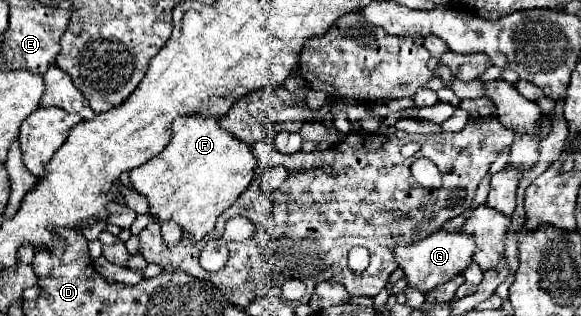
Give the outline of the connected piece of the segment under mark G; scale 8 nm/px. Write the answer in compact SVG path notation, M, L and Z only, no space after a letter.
M436 231L434 235L428 235L426 239L416 241L412 245L406 245L406 247L398 245L394 249L394 255L396 255L398 267L404 271L408 285L426 295L434 287L446 283L448 279L452 279L454 275L464 271L472 263L474 249L476 249L476 245L474 245L474 239L470 235L464 235L460 231L458 233Z

